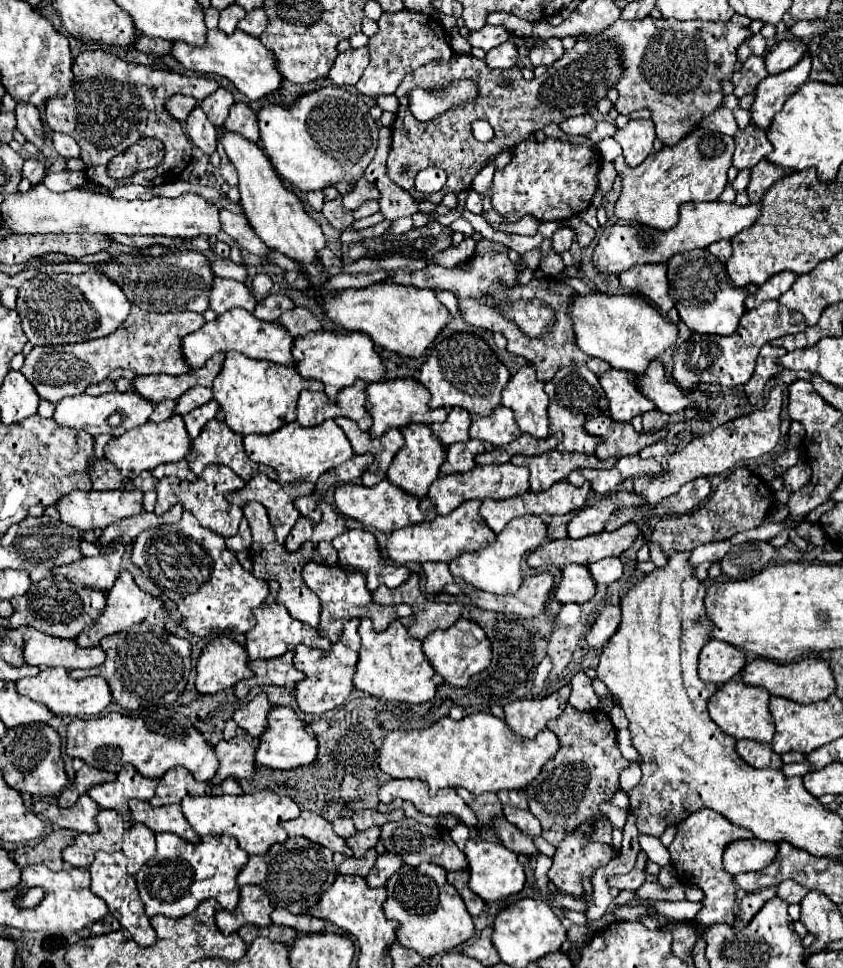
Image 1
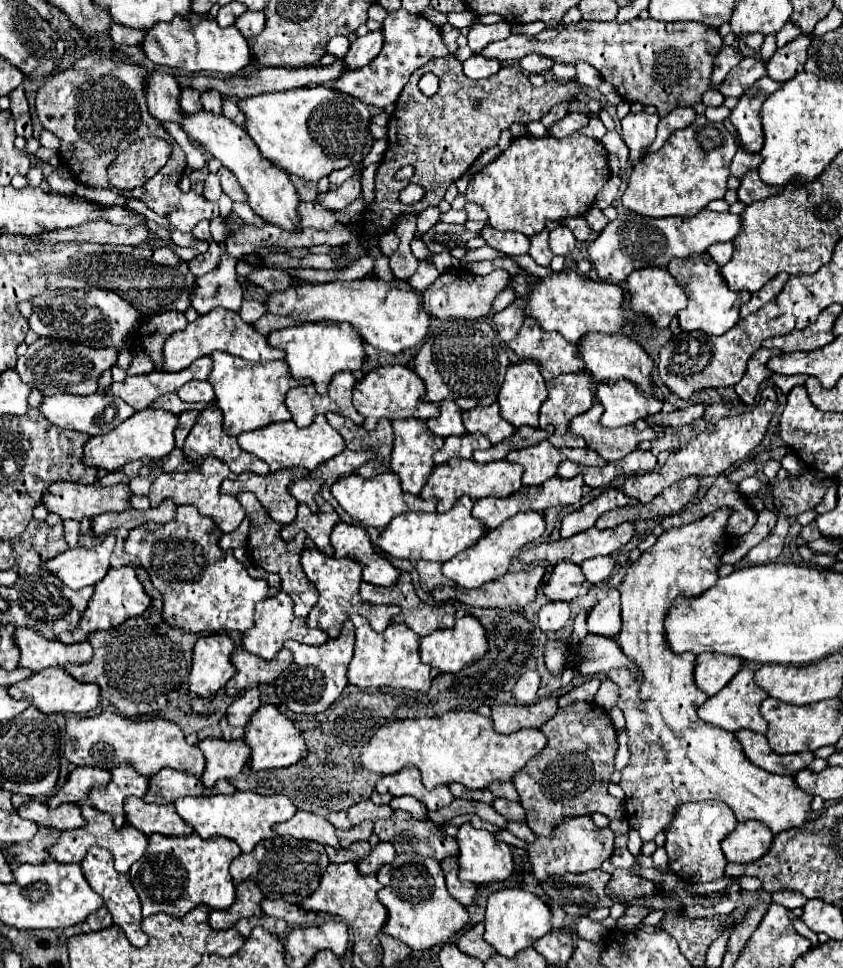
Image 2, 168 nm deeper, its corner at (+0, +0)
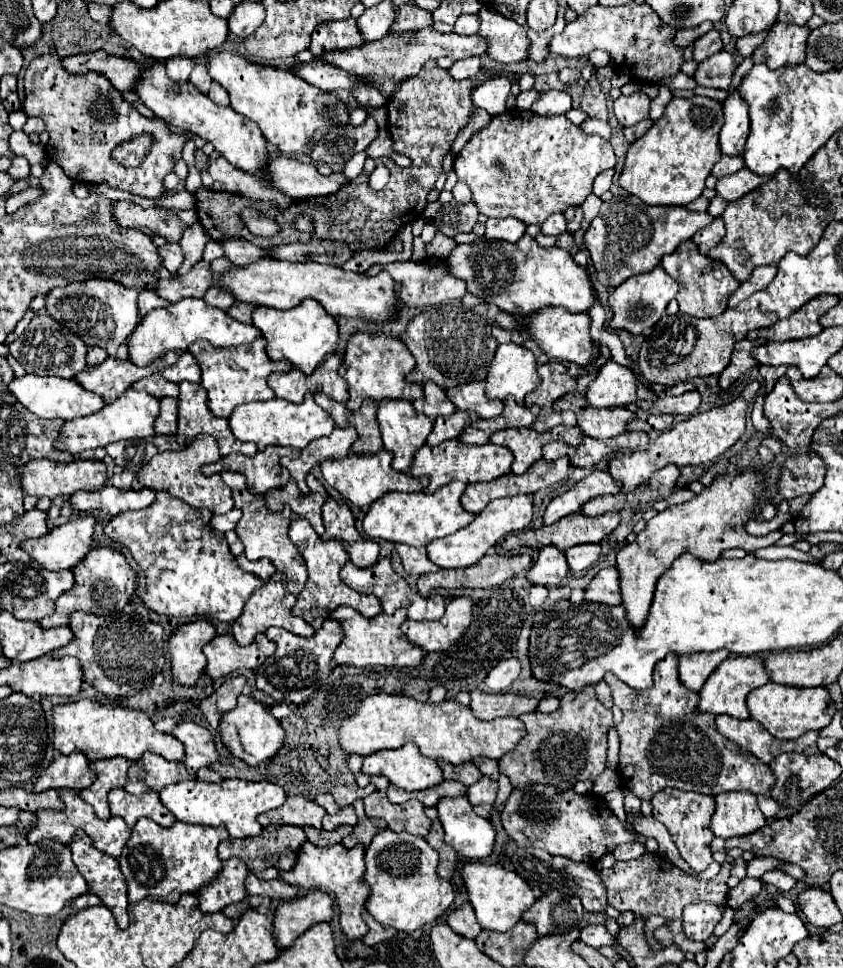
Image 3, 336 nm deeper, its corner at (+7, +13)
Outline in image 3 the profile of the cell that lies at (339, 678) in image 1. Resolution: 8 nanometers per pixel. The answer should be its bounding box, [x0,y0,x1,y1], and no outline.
[256,619,342,705]

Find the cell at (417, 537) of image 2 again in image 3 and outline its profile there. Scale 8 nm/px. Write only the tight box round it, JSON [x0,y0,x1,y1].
[362,481,474,547]

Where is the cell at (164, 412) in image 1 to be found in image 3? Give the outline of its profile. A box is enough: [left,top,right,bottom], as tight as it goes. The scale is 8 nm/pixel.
[132,373,178,399]

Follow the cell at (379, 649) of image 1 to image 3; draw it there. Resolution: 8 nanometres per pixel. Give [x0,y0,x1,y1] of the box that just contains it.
[330,607,424,667]

